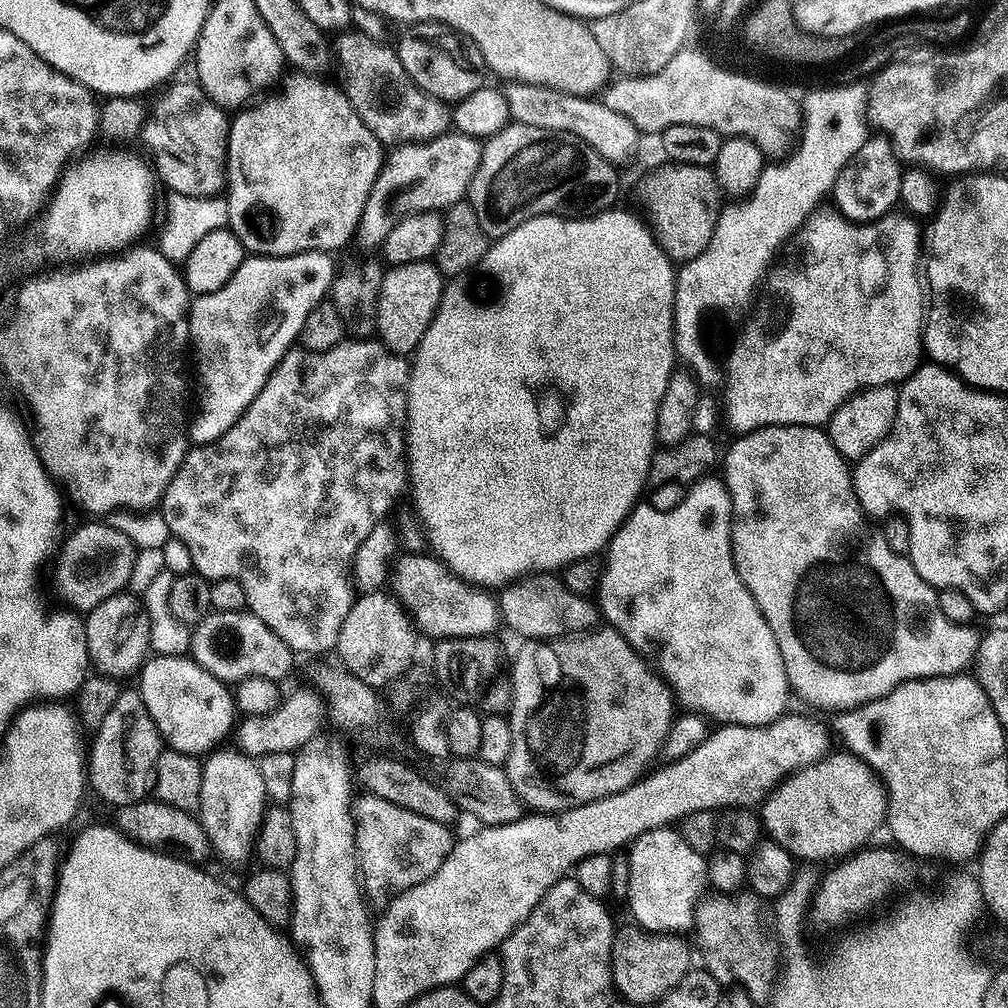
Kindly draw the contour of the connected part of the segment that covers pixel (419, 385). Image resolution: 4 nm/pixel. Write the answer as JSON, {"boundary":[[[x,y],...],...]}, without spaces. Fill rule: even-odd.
{"boundary":[[[616,211],[599,212],[596,216],[585,216],[583,218],[565,218],[562,216],[530,218],[526,222],[522,222],[522,226],[510,230],[510,234],[499,237],[489,247],[488,253],[483,256],[480,263],[476,265],[473,276],[465,274],[449,279],[445,283],[444,292],[440,295],[440,304],[436,307],[434,318],[430,322],[426,334],[422,334],[420,345],[417,346],[415,352],[411,353],[408,369],[408,418],[406,421],[407,487],[410,489],[410,496],[412,492],[412,503],[410,504],[420,518],[421,527],[424,528],[427,547],[439,559],[444,561],[445,566],[455,576],[461,576],[468,583],[485,590],[499,590],[505,584],[510,584],[514,580],[533,574],[552,574],[557,570],[564,569],[570,562],[581,560],[587,556],[595,557],[597,554],[603,553],[607,549],[608,543],[612,541],[612,535],[622,527],[624,519],[630,515],[641,499],[640,491],[646,488],[648,484],[648,471],[650,470],[652,453],[658,444],[656,439],[658,402],[662,398],[662,394],[666,394],[666,382],[670,382],[670,374],[678,364],[676,347],[674,346],[674,330],[672,329],[674,326],[672,303],[674,302],[674,290],[676,289],[677,269],[674,267],[673,261],[669,260],[667,254],[660,249],[660,244],[657,243],[656,237],[652,235],[651,228],[639,215],[636,217],[632,212]]]}

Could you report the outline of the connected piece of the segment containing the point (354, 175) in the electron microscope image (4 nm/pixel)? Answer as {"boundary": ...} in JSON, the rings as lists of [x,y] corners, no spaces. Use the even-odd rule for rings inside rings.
{"boundary":[[[316,74],[290,76],[277,96],[265,95],[261,104],[237,111],[228,126],[227,227],[240,240],[245,253],[257,256],[290,256],[306,251],[332,254],[335,248],[351,245],[386,155],[380,140],[370,134],[366,122],[358,118],[354,106],[335,83],[327,84]]]}

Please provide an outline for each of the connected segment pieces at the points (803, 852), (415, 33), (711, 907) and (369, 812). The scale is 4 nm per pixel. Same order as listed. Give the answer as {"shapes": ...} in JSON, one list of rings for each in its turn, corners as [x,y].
{"shapes":[[[[829,751],[818,762],[799,768],[762,801],[758,815],[767,839],[781,844],[797,861],[847,858],[861,851],[867,840],[885,827],[888,789],[884,781],[860,756],[839,751]]],[[[425,22],[405,27],[403,31],[400,41],[394,44],[396,56],[406,74],[410,74],[413,82],[426,94],[445,102],[455,102],[482,87],[481,65],[471,51],[468,53],[464,49],[465,41],[453,29],[435,22]]],[[[751,890],[739,892],[709,891],[700,897],[696,903],[694,917],[694,933],[698,956],[702,959],[703,967],[721,986],[737,986],[753,1000],[757,1006],[767,1005],[773,987],[778,979],[778,969],[782,964],[782,941],[776,930],[776,914],[773,905],[765,897]]],[[[360,794],[354,800],[356,821],[356,862],[362,891],[373,905],[386,906],[398,894],[426,882],[442,866],[454,843],[453,829],[446,824],[422,818],[414,810],[394,806],[386,798]]]]}

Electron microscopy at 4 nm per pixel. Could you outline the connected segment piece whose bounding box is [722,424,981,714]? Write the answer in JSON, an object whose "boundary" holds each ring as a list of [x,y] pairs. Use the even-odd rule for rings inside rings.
{"boundary":[[[779,424],[778,426],[766,426],[765,428],[756,428],[752,432],[745,432],[735,437],[736,441],[728,448],[728,453],[723,453],[722,468],[724,464],[724,473],[722,479],[728,493],[732,499],[732,557],[734,558],[734,566],[738,570],[738,574],[742,578],[742,582],[746,586],[746,590],[750,590],[750,594],[754,598],[754,602],[758,602],[758,610],[762,610],[762,614],[766,618],[766,622],[770,626],[770,630],[774,630],[774,638],[778,642],[778,650],[782,654],[782,662],[786,670],[786,678],[788,679],[789,689],[793,693],[796,692],[808,704],[813,704],[816,708],[829,708],[832,714],[846,712],[850,708],[860,708],[866,702],[874,702],[878,698],[882,698],[886,694],[890,694],[899,686],[911,680],[925,680],[931,676],[954,676],[965,671],[964,668],[973,663],[976,659],[976,648],[980,645],[981,633],[975,632],[975,627],[966,624],[955,624],[950,622],[950,618],[946,618],[946,614],[942,614],[942,610],[938,607],[938,598],[936,597],[937,589],[930,587],[923,578],[918,574],[918,570],[914,570],[911,559],[903,552],[895,552],[890,550],[890,542],[886,542],[883,531],[872,529],[873,521],[862,510],[862,506],[858,502],[858,494],[854,494],[854,486],[852,485],[852,468],[849,461],[844,459],[839,450],[834,446],[834,442],[829,438],[827,431],[823,427],[813,426],[810,424]]]}

